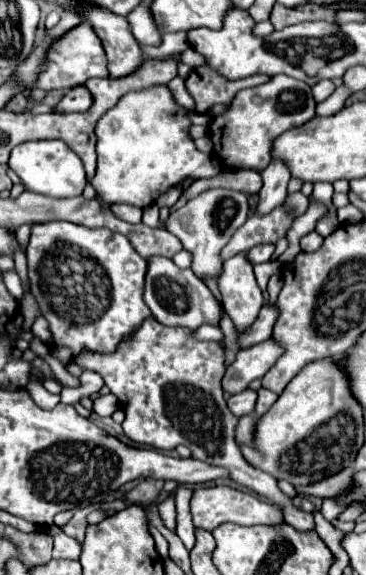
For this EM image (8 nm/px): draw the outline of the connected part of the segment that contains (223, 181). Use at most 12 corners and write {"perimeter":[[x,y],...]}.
{"perimeter":[[225,170],[197,179],[170,212],[211,188],[256,194],[262,179],[256,171]]}

